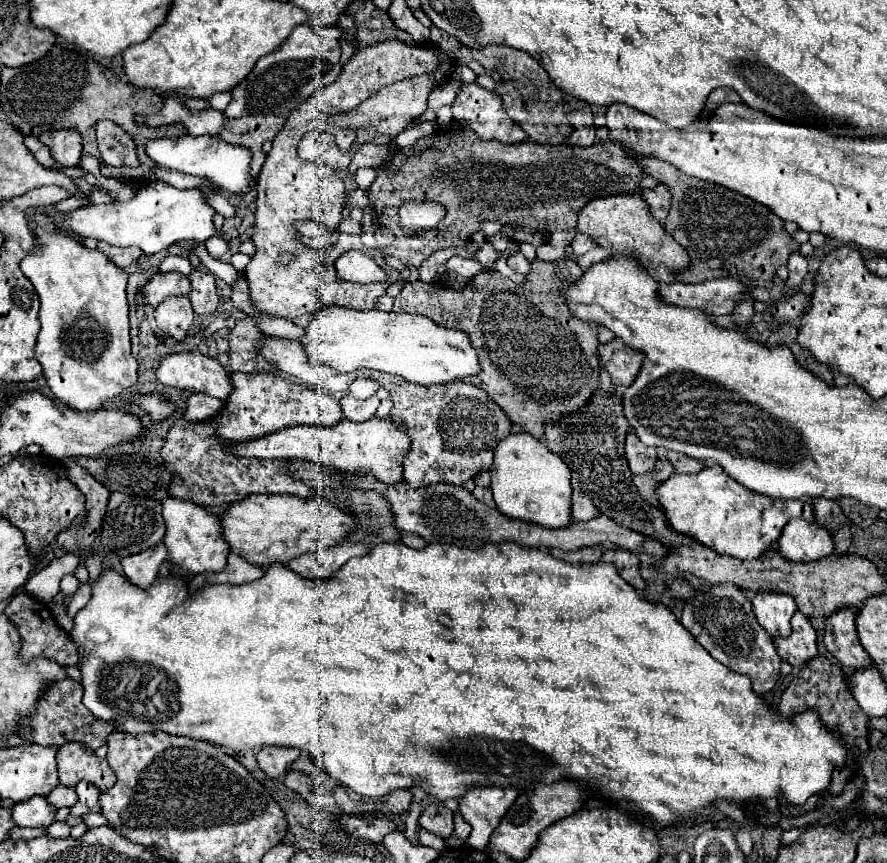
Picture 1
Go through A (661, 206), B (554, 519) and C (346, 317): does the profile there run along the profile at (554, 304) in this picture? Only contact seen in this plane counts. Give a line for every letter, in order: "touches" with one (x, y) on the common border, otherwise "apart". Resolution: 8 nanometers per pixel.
A: apart
B: touches (533, 435)
C: touches (471, 343)

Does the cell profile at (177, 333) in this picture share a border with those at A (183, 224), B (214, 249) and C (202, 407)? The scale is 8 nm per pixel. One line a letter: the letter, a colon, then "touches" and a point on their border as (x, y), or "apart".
A: apart
B: apart
C: apart

